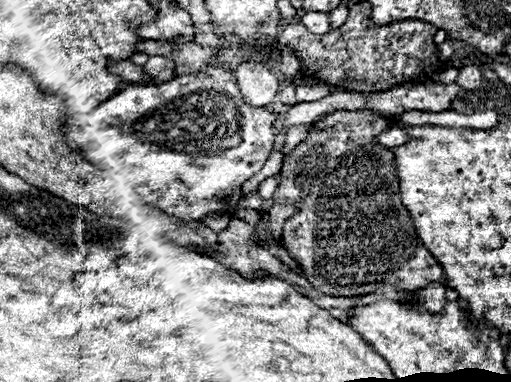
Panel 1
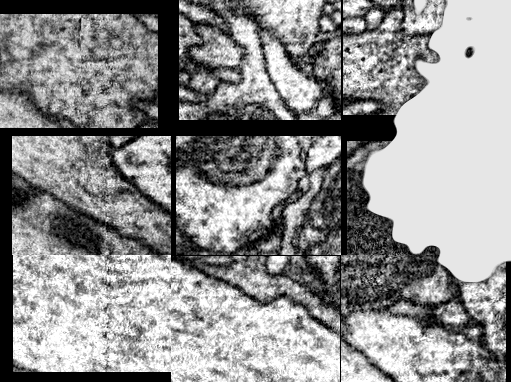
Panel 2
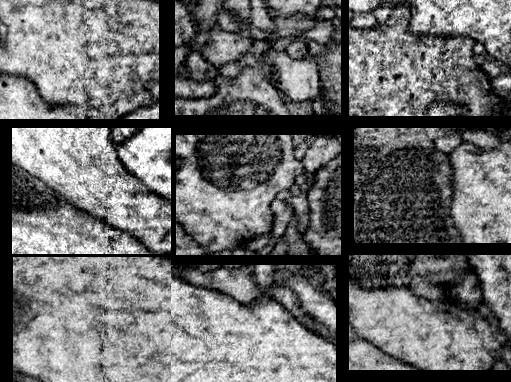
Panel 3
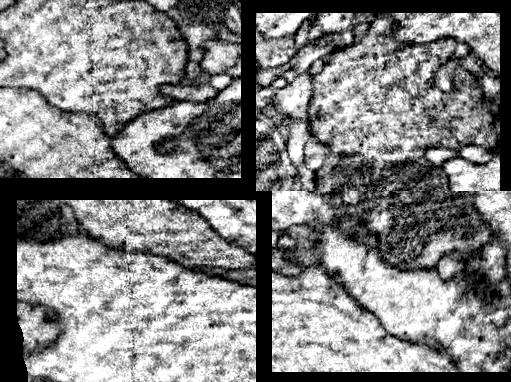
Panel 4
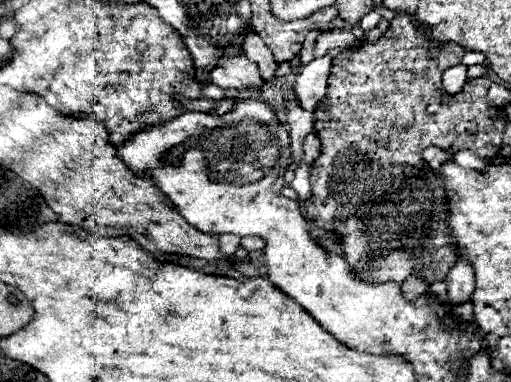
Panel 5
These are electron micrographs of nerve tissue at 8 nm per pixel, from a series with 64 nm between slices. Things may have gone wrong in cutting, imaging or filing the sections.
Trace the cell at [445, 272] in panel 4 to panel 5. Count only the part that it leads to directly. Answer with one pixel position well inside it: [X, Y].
[415, 287]

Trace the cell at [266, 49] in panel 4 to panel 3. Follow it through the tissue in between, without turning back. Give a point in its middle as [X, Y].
[288, 27]

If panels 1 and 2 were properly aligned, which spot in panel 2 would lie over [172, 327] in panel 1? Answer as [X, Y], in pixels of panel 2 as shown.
[184, 349]

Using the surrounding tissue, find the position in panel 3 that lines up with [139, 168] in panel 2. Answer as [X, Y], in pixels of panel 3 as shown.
[139, 163]

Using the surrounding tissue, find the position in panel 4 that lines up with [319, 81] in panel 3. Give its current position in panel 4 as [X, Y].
[305, 103]

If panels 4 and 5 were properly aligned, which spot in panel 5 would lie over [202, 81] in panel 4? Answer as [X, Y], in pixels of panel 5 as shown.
[209, 92]

